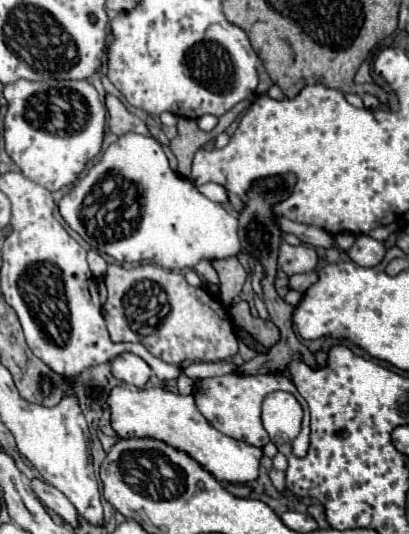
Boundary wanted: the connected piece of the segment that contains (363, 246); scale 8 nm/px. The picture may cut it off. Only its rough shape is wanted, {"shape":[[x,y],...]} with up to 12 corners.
{"shape":[[357,236],[347,254],[371,268],[383,260],[385,244]]}

